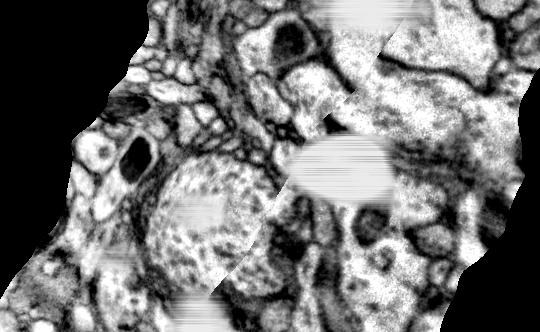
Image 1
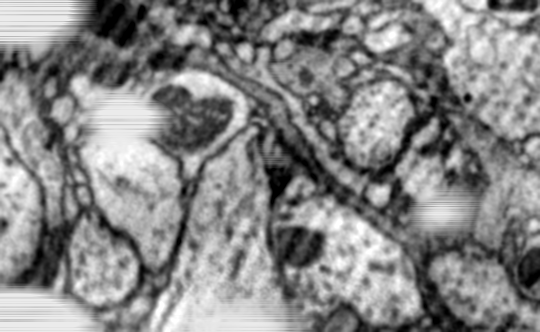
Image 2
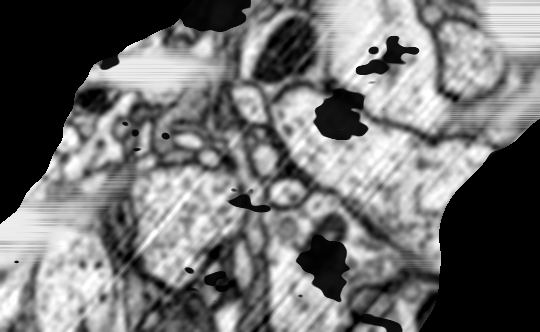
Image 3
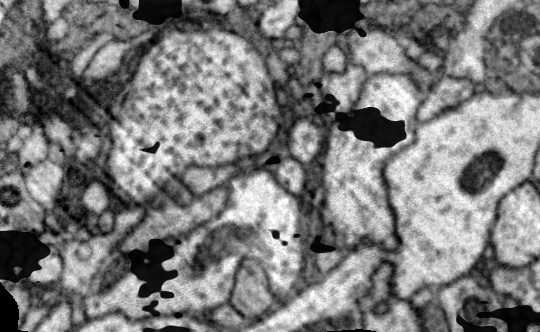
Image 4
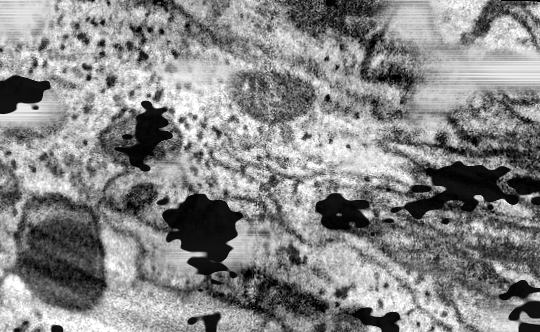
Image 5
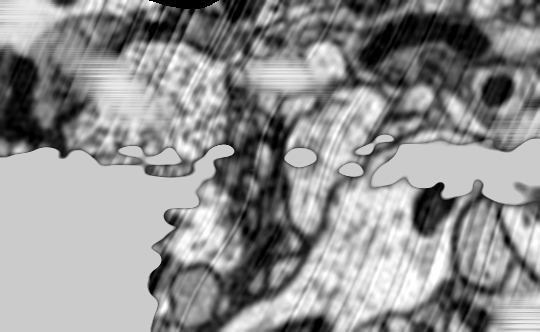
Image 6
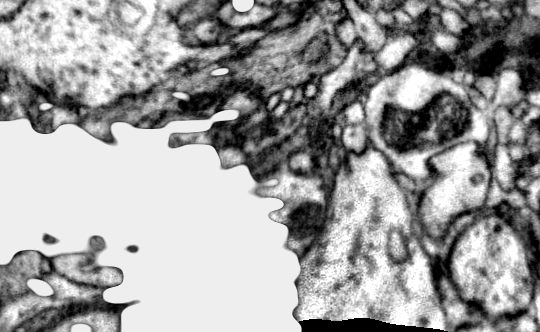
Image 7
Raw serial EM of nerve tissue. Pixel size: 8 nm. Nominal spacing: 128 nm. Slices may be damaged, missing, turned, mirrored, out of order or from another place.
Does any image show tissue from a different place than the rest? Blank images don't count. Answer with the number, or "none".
5

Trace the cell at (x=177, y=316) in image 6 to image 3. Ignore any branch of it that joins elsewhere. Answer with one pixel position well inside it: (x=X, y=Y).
(x=370, y=304)

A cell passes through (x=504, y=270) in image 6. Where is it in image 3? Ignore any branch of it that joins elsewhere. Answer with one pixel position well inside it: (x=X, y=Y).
(x=475, y=64)

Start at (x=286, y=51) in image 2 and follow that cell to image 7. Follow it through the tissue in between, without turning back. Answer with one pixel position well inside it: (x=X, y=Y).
(x=347, y=34)

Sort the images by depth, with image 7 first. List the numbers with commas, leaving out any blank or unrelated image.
7, 2, 3, 1, 4, 6

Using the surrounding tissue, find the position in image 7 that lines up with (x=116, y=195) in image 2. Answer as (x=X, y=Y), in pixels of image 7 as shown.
(x=475, y=191)

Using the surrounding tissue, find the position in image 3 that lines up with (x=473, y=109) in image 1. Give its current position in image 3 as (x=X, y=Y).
(x=421, y=179)

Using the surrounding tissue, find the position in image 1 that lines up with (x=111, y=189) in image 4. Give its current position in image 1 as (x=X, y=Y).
(x=268, y=319)

